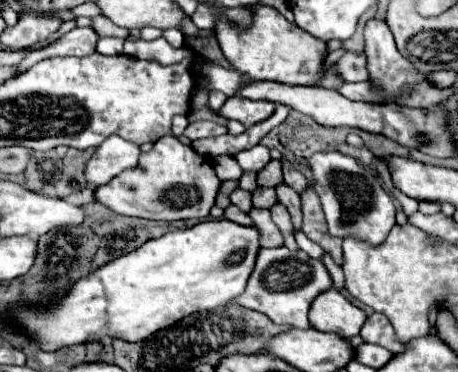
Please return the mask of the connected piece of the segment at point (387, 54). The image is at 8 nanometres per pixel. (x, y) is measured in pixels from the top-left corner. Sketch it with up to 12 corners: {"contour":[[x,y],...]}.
{"contour":[[386,21],[364,27],[374,87],[394,101],[428,81],[400,55]]}

